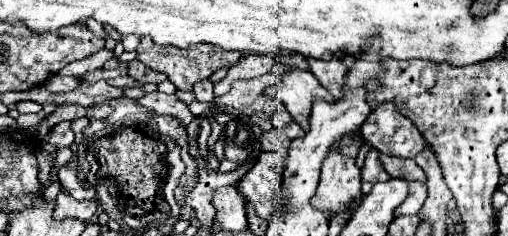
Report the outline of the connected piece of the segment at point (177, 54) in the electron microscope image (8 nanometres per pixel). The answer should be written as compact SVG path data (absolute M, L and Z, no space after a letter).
M146 37L146 43L140 43L136 53L138 53L140 61L144 65L148 65L152 71L160 71L168 79L172 79L180 91L192 91L192 85L196 81L208 79L214 71L233 65L242 57L242 53L239 51L224 51L216 45L196 45L196 47L188 47L188 49L178 49L172 45L158 45L152 41L152 37Z

